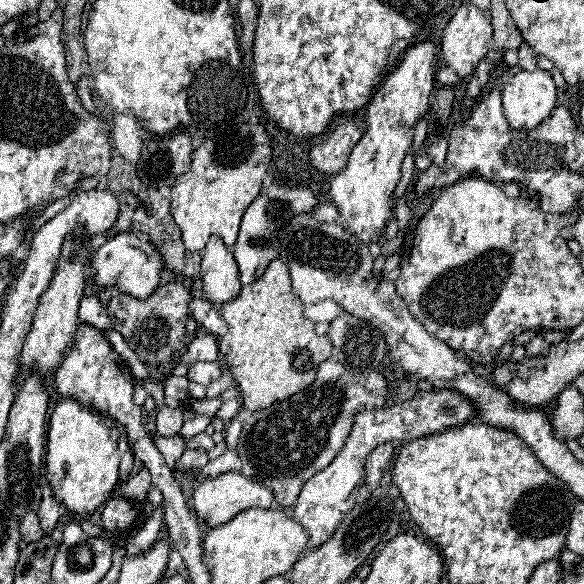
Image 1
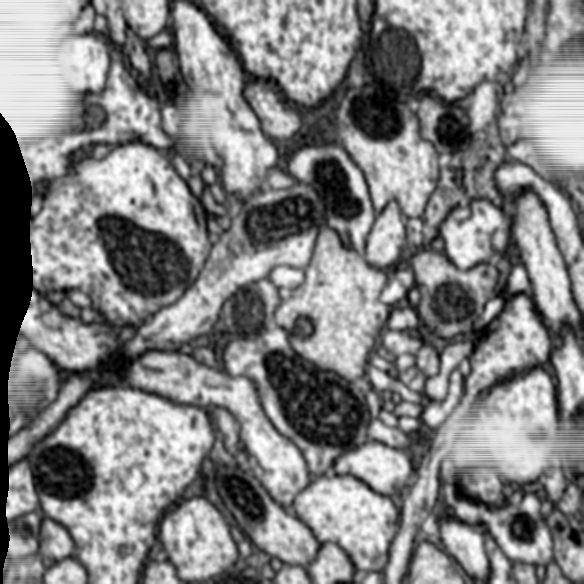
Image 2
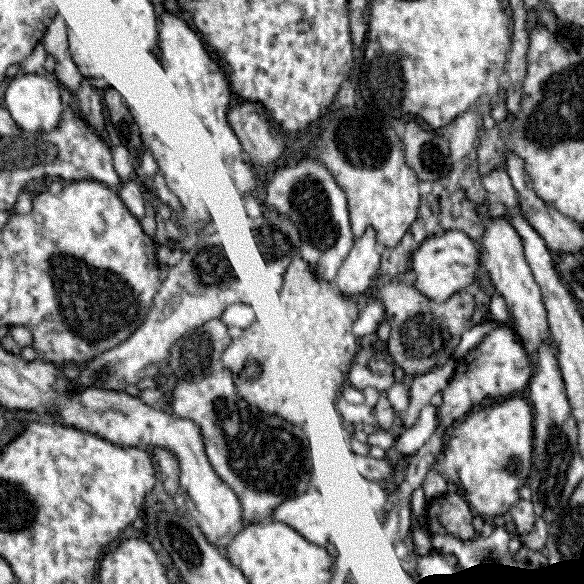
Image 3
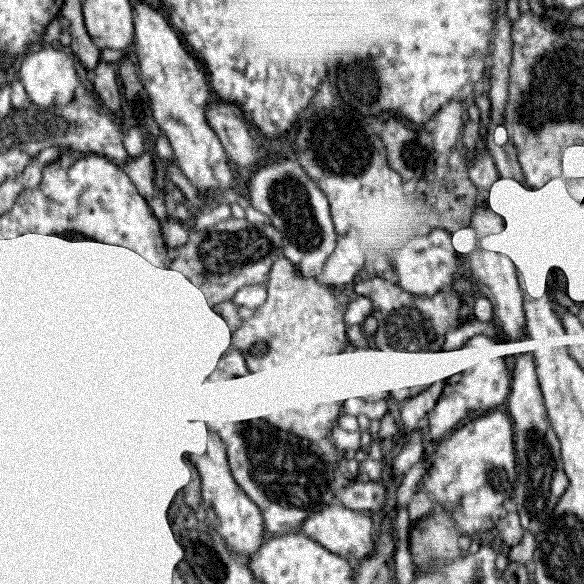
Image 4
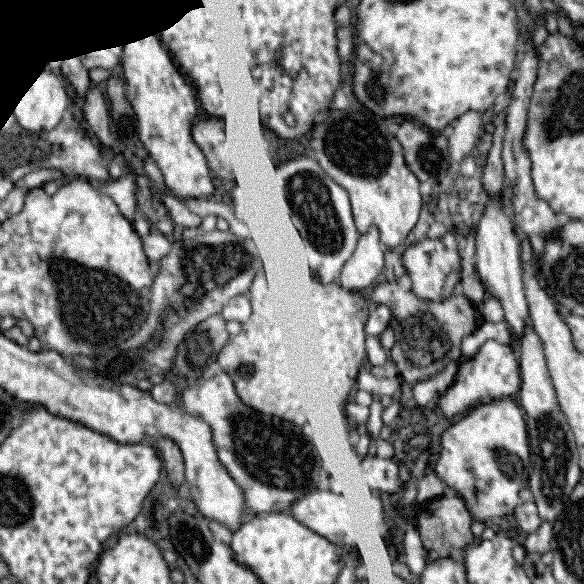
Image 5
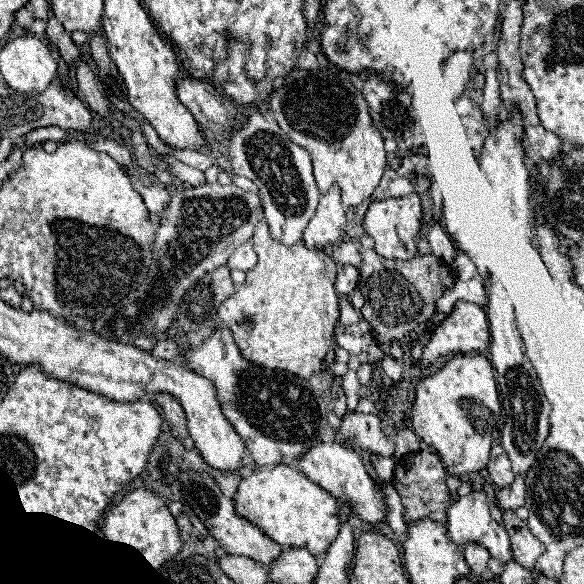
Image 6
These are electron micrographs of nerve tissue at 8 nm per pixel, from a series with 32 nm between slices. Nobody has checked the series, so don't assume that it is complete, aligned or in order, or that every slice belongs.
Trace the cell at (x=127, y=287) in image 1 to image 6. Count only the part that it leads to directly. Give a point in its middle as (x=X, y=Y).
(x=396, y=226)

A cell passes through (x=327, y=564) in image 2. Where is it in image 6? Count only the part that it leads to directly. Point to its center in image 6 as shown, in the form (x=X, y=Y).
(x=297, y=568)

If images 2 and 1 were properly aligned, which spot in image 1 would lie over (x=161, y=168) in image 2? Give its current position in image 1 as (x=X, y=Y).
(x=447, y=204)

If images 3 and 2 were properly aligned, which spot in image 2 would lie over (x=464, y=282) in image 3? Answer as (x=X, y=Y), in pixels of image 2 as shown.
(x=489, y=250)

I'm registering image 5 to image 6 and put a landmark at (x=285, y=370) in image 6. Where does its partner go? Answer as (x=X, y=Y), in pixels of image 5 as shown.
(x=281, y=419)

